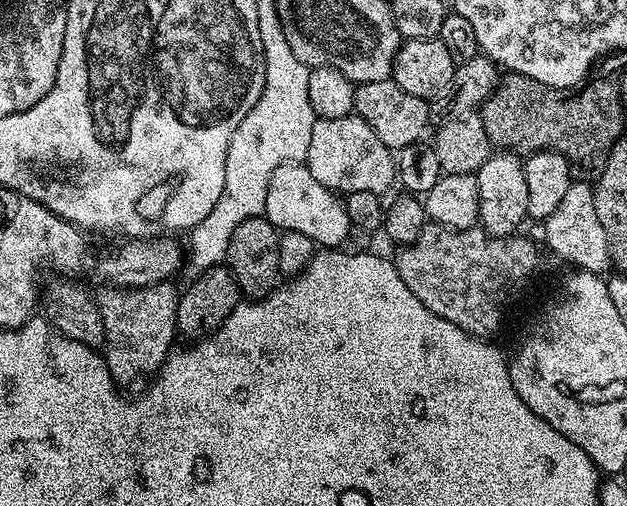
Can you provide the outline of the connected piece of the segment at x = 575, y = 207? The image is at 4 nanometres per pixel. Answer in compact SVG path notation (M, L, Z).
M571 182L568 193L564 193L564 201L560 201L560 205L556 205L556 209L551 215L544 220L546 227L546 243L559 255L562 259L567 259L579 271L592 271L595 273L605 272L605 267L611 266L610 242L604 233L604 225L600 225L600 217L596 217L596 205L594 204L594 189L588 182L578 183Z

